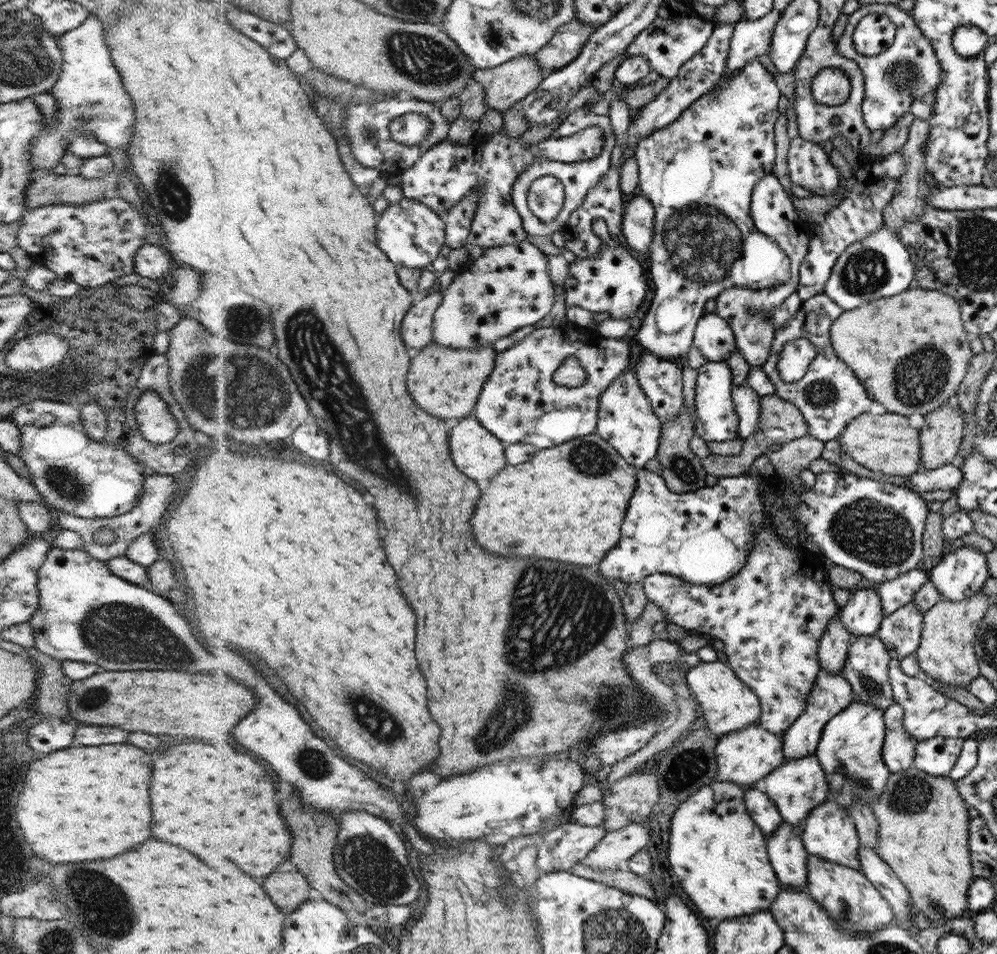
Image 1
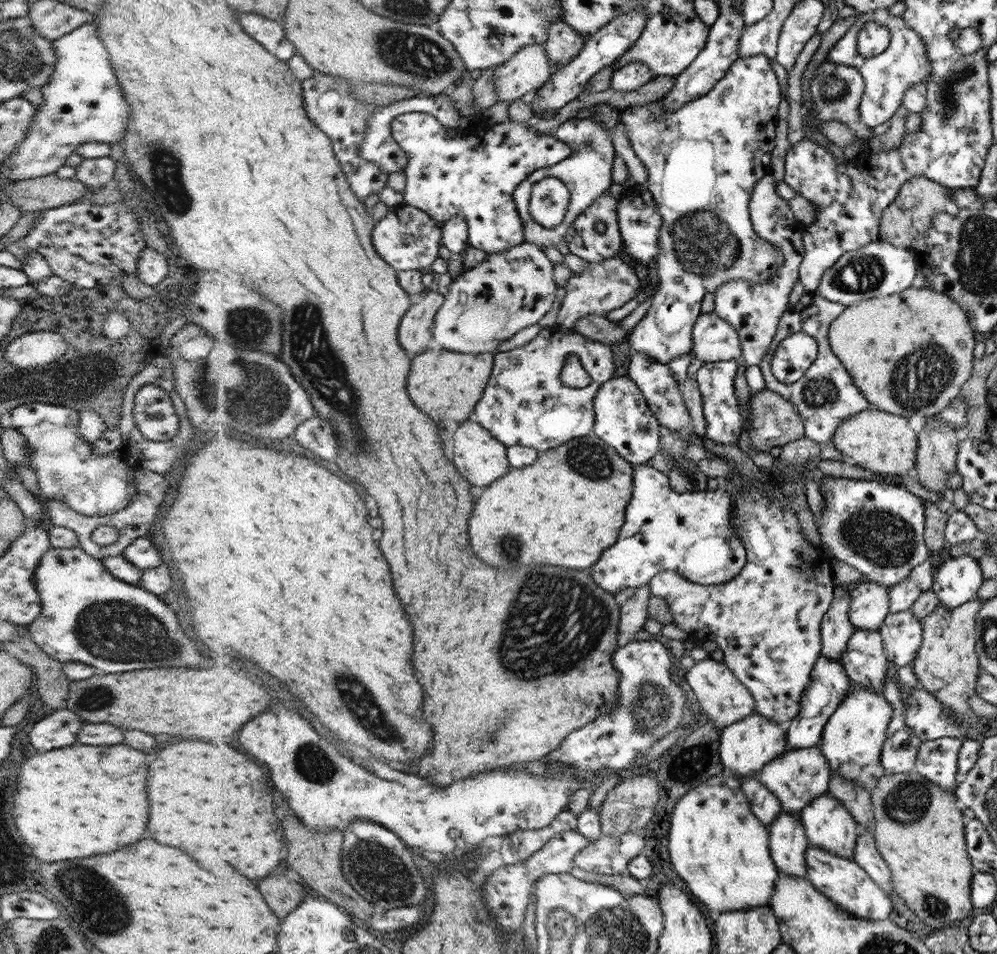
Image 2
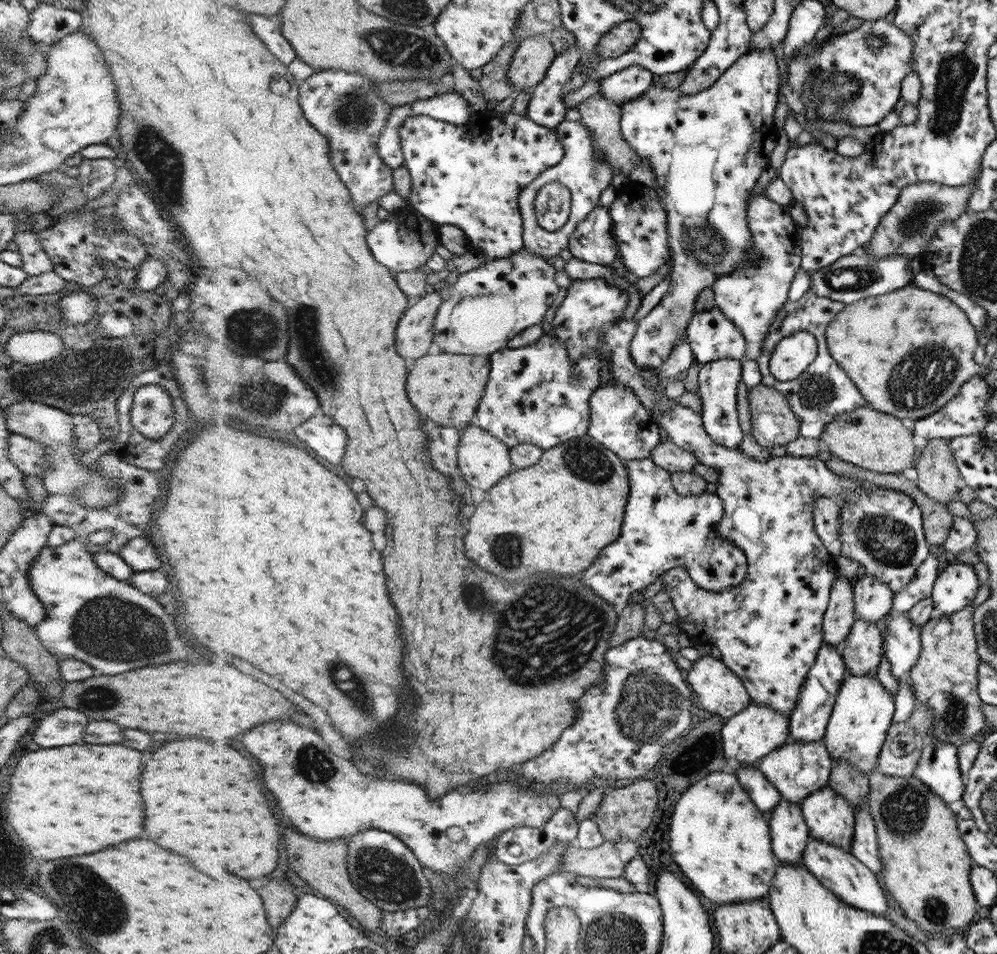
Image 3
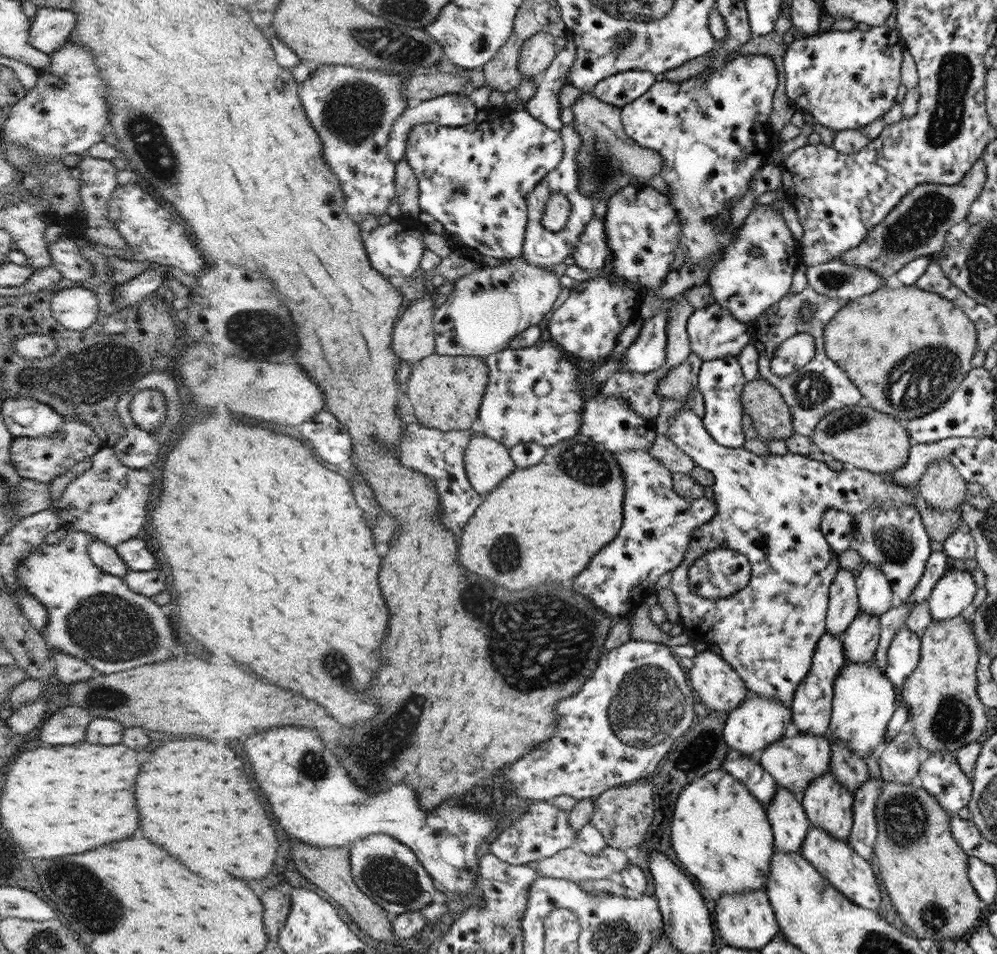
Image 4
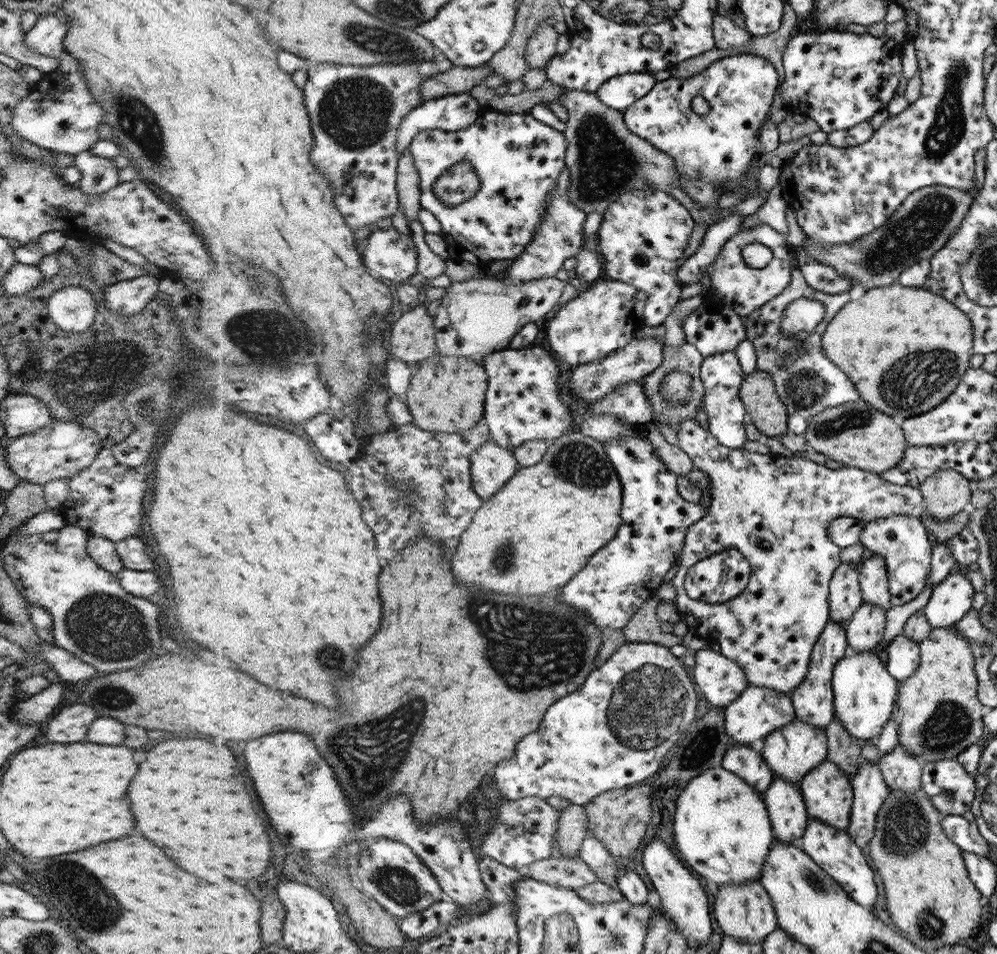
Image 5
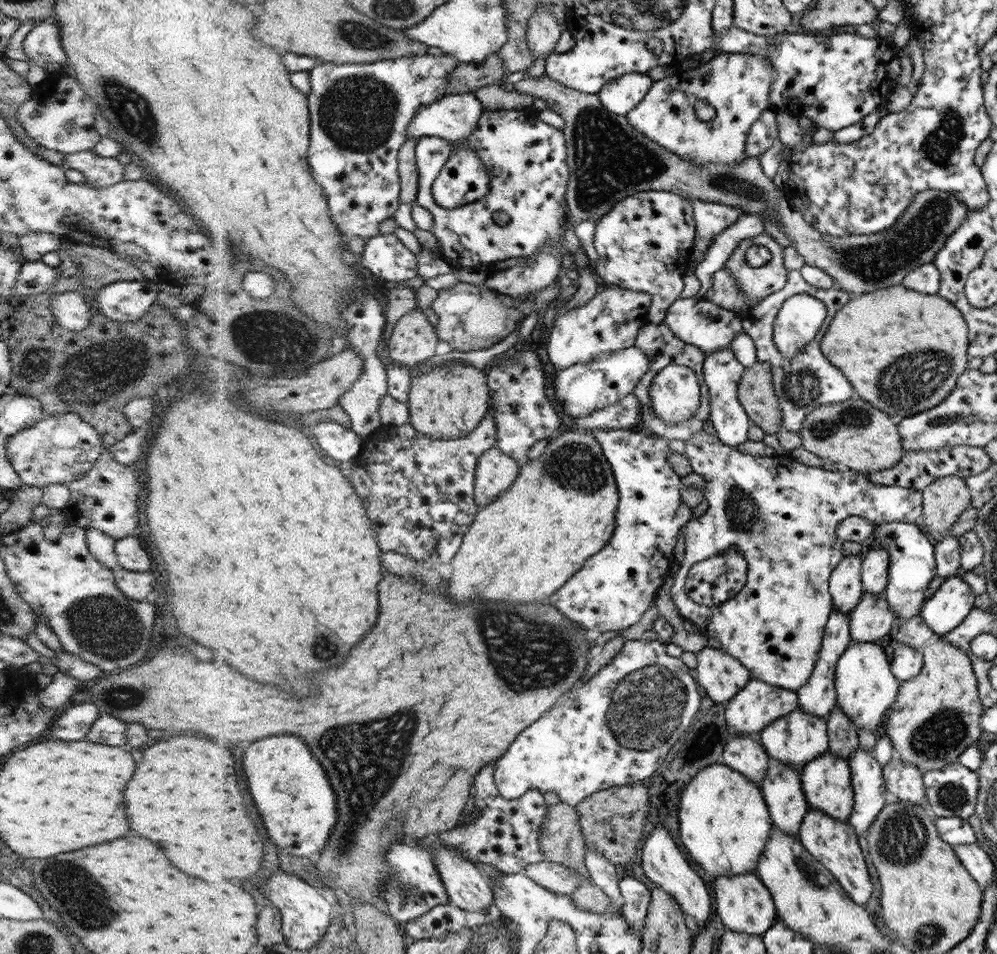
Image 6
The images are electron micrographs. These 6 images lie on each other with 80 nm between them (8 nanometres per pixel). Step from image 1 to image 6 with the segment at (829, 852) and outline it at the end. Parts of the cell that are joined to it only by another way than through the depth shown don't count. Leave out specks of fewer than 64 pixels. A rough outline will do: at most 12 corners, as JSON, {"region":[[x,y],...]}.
{"region":[[832,751],[800,770],[811,810],[846,822],[851,767]]}

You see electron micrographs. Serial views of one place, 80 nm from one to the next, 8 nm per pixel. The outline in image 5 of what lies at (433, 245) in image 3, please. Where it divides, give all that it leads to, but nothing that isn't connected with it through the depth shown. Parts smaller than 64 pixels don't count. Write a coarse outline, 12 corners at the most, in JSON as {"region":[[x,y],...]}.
{"region":[[378,229],[363,259],[376,275],[402,284],[419,273],[412,232]]}

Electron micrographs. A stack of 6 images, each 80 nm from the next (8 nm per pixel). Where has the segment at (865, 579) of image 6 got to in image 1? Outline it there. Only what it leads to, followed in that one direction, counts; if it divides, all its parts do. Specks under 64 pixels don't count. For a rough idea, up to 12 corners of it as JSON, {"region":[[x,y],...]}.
{"region":[[877,587],[856,588],[841,611],[851,636],[886,618]]}

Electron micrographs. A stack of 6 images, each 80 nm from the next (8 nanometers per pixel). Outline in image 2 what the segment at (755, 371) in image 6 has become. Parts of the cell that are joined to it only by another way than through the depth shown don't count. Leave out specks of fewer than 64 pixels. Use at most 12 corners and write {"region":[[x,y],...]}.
{"region":[[779,393],[752,395],[754,452],[805,436],[803,417]]}

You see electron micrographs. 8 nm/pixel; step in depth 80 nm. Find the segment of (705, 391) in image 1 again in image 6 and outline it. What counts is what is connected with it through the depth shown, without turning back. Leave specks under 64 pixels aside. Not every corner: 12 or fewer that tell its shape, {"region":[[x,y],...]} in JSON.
{"region":[[729,349],[705,356],[711,418],[721,441],[748,440],[739,401],[745,367]]}

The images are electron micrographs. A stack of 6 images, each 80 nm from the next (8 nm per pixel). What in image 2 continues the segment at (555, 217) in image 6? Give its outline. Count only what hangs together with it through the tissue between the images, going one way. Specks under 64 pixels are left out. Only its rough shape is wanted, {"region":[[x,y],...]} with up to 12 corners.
{"region":[[395,119],[408,205],[463,216],[487,254],[525,242],[514,192],[571,145],[533,122],[461,133]]}

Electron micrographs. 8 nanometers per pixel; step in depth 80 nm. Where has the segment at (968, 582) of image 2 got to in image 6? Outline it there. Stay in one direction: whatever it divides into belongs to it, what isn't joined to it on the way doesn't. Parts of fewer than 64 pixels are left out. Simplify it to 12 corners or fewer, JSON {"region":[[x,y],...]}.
{"region":[[948,577],[919,612],[936,635],[954,631],[977,595]]}

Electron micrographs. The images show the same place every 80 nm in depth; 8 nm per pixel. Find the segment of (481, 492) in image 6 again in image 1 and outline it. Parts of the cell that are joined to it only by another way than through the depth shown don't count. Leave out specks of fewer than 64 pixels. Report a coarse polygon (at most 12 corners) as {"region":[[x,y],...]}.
{"region":[[474,415],[452,429],[460,470],[483,485],[506,467],[502,441]]}

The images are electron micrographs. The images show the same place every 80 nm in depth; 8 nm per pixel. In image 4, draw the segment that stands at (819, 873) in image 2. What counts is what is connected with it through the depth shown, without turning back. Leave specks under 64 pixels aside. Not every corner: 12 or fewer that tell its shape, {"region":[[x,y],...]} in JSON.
{"region":[[810,828],[801,853],[848,900],[878,912],[872,866],[848,841]]}

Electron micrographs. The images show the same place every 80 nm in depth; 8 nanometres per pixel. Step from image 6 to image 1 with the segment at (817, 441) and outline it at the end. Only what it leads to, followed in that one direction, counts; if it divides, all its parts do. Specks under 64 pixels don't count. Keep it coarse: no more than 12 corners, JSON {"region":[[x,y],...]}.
{"region":[[865,412],[838,438],[864,470],[918,473],[908,417]]}

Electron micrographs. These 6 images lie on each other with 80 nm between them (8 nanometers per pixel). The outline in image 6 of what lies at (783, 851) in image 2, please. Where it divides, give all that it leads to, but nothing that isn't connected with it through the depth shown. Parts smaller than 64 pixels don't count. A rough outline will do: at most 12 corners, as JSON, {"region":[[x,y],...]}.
{"region":[[772,760],[760,787],[776,830],[798,838],[801,772]]}

